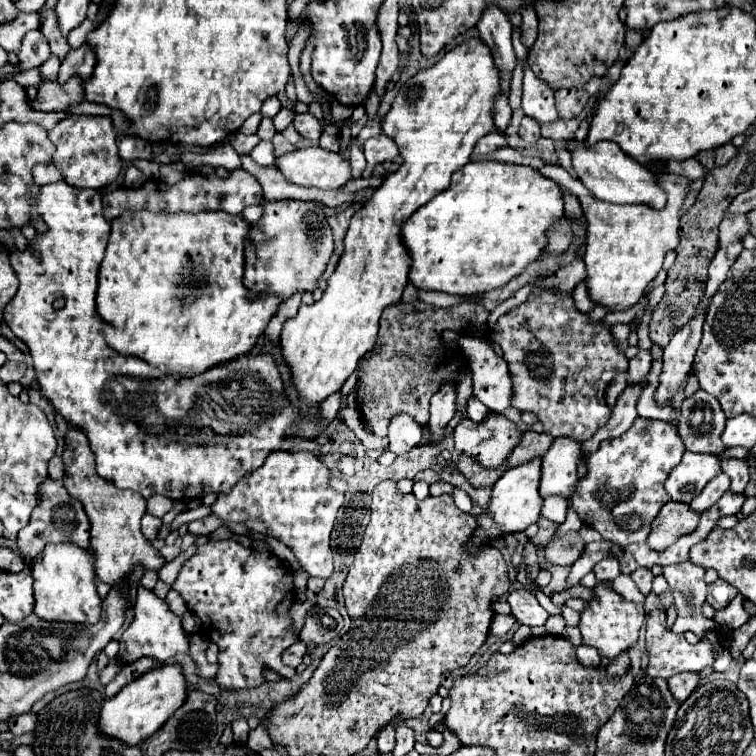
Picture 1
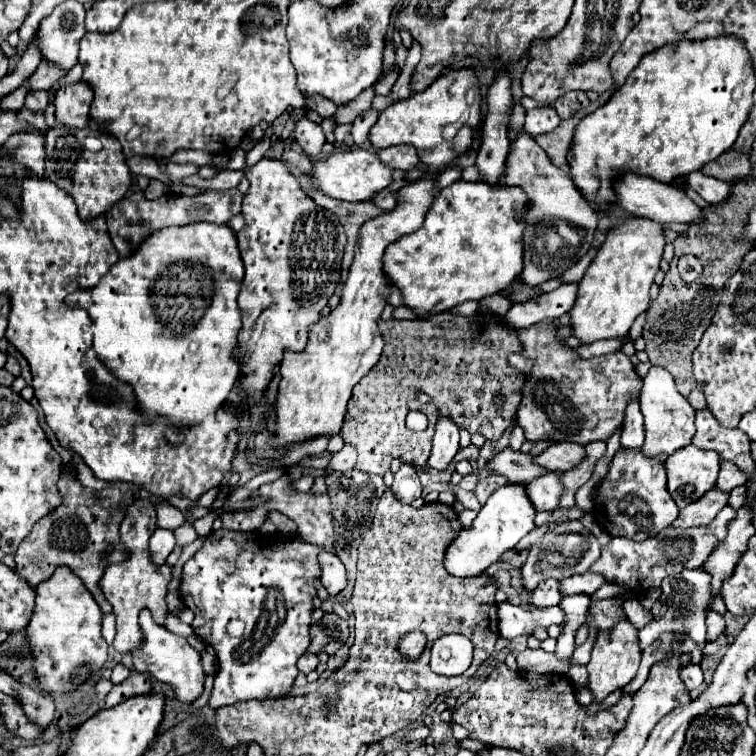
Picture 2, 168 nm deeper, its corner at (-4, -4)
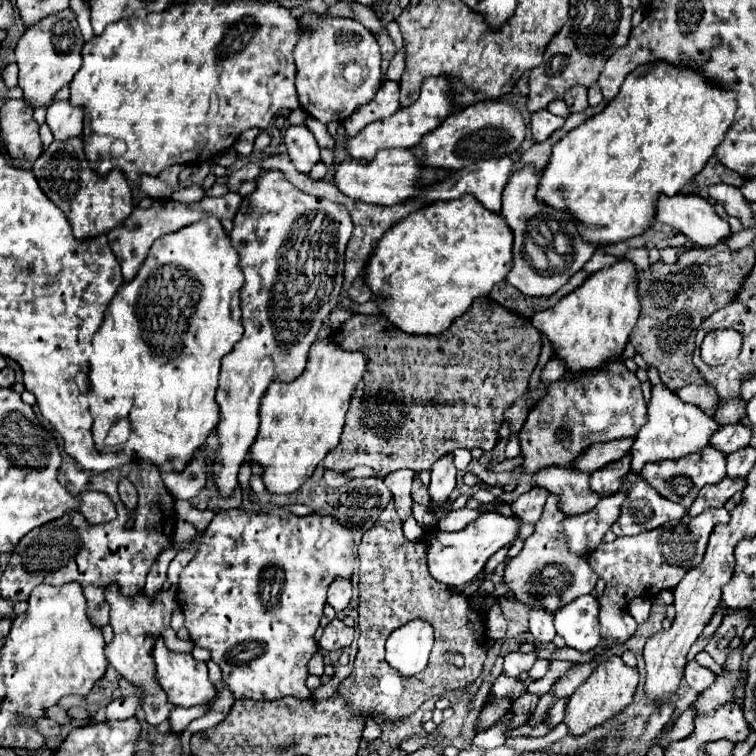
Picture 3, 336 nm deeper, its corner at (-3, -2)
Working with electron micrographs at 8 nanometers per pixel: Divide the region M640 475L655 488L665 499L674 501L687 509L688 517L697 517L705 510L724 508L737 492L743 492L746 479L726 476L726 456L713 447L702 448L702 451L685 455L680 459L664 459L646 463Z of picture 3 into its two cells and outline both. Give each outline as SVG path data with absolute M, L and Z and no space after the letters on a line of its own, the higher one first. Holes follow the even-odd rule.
M713 447L702 448L702 451L685 455L680 459L664 459L646 463L640 475L655 488L665 499L674 501L689 510L691 504L704 490L705 486L720 483L726 477L726 456Z
M723 477L720 483L705 486L704 490L700 491L697 498L687 511L688 517L697 517L705 510L715 508L724 508L725 503L729 501L737 492L743 492L746 479Z

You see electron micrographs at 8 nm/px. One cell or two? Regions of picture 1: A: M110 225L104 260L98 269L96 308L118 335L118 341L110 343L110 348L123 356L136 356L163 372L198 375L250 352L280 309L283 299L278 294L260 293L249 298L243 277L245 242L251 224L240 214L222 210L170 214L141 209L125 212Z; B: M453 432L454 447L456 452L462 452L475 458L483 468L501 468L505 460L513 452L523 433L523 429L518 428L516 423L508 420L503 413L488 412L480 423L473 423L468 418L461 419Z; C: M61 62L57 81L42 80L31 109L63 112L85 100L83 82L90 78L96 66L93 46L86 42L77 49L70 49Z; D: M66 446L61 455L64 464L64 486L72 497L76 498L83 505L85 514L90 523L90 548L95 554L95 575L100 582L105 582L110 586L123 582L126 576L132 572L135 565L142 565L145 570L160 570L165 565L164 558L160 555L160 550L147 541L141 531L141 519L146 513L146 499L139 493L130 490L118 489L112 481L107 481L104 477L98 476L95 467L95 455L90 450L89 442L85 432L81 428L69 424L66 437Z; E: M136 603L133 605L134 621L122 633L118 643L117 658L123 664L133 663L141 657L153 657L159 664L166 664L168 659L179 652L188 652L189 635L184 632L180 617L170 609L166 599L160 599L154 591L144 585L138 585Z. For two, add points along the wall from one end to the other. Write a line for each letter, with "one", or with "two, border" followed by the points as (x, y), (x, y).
A: one
B: one
C: two, border (57, 81), (59, 80), (63, 83), (75, 74), (82, 82)
D: one
E: one

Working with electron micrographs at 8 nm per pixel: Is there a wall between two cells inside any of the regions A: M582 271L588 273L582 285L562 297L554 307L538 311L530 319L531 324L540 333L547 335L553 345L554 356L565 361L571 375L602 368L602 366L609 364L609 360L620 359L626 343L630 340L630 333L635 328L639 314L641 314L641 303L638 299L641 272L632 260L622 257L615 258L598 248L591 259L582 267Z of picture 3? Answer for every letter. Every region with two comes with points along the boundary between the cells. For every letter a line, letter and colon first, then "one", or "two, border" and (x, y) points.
A: two, border (615, 259), (601, 267), (588, 274)

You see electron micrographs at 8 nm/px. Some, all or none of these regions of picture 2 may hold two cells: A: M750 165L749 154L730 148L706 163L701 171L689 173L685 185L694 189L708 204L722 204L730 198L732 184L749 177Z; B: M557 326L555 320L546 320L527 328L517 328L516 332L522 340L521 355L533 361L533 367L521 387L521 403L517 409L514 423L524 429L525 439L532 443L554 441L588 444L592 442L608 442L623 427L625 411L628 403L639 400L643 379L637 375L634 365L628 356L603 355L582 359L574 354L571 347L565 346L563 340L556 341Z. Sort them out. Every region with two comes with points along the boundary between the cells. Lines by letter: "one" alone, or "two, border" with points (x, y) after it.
A: two, border (700, 172), (707, 176), (713, 176), (732, 183)
B: one

